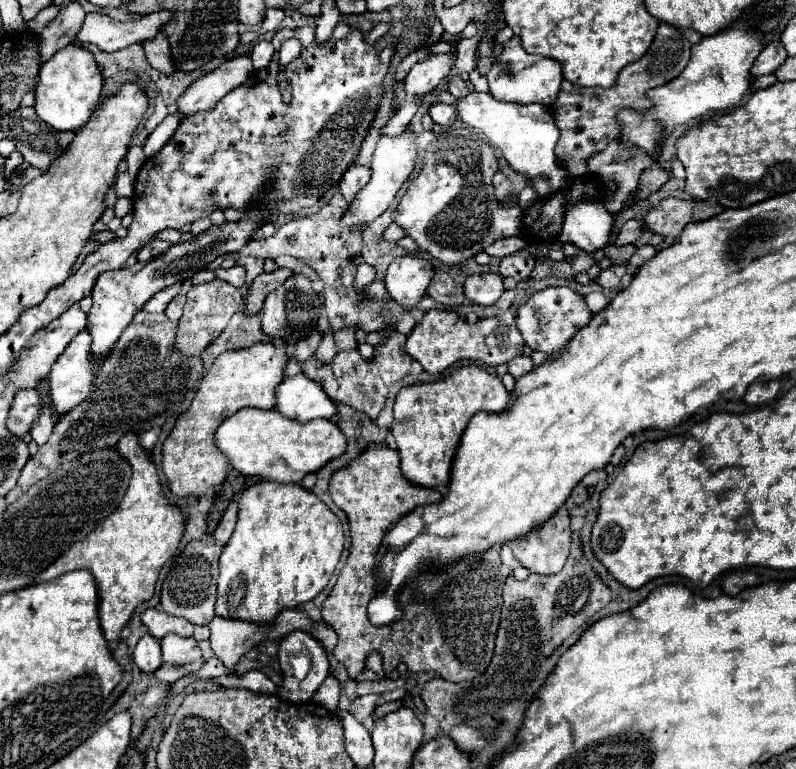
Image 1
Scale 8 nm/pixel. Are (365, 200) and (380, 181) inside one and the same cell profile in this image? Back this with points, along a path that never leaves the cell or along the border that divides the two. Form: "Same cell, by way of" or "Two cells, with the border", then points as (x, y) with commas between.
Same cell, by way of (373, 191)

